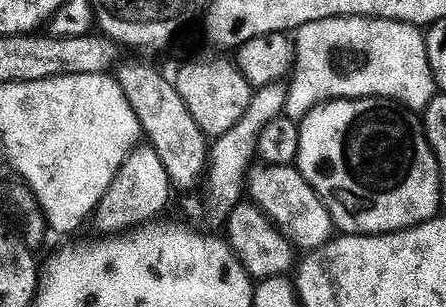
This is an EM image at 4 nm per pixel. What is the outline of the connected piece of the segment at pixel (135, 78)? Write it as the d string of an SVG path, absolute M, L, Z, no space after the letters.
M126 63L120 67L116 71L120 89L124 89L124 97L128 97L128 105L132 105L149 146L160 153L160 162L164 165L164 173L168 173L171 188L178 190L179 187L186 191L182 193L193 192L190 190L198 182L198 186L203 182L208 171L211 148L208 137L200 125L196 125L196 117L188 113L188 105L184 105L180 93L169 78L166 80L156 68L146 63Z

